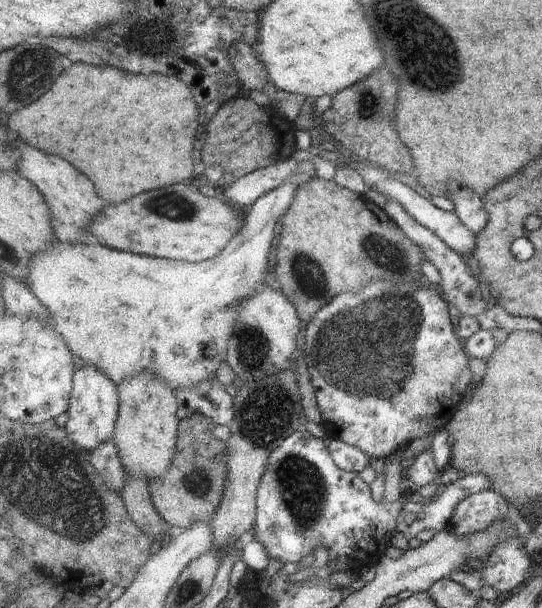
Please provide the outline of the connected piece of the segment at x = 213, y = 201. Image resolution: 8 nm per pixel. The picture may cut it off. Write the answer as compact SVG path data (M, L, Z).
M196 180L148 191L125 203L110 204L95 219L91 234L93 240L113 249L199 263L217 257L243 230L244 219L240 210L225 198L206 196Z

